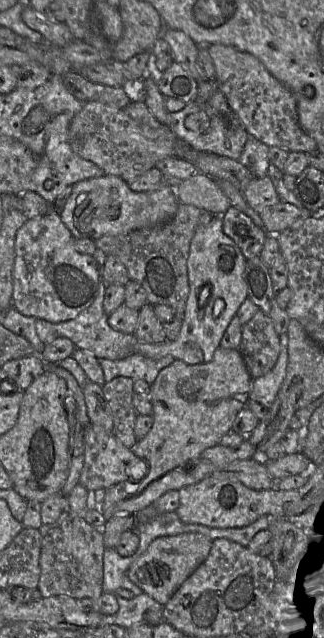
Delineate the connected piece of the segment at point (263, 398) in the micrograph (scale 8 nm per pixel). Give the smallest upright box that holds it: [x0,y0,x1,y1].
[249,333,288,408]

